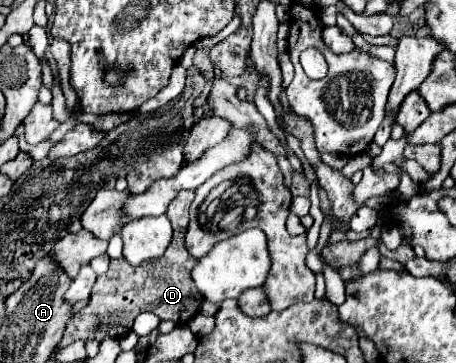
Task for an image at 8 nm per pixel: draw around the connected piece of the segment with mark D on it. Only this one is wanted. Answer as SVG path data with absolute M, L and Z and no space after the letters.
M182 191L170 203L166 217L172 223L174 235L162 257L158 257L154 261L146 261L136 267L132 267L124 257L110 261L108 271L100 275L100 279L96 281L96 285L92 289L90 303L80 313L70 317L68 329L64 335L64 345L74 343L76 339L102 341L108 335L122 337L126 331L132 329L136 315L142 311L152 311L160 320L176 321L178 325L188 323L196 315L198 307L202 305L202 295L198 295L194 291L194 281L190 277L190 269L192 269L192 265L196 265L196 259L190 257L190 253L186 253L186 247L184 247L184 233L186 233L186 225L188 225L188 207L190 207L192 199L194 199L194 191Z

